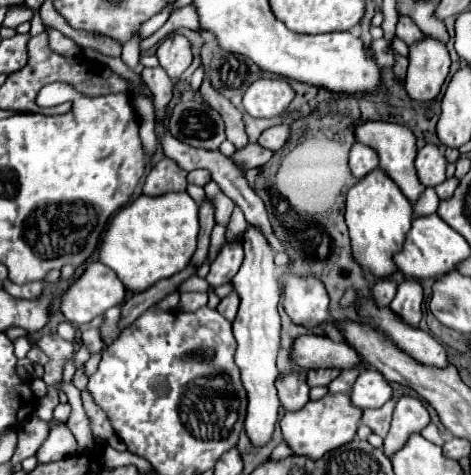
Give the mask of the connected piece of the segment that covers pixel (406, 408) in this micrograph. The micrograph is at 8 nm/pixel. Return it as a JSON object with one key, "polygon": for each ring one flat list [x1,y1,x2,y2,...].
{"polygon":[[411,395,399,397,393,409,393,421,389,435,385,437,383,451,387,455,395,453,409,439,411,433,419,433,427,423,429,423,429,413,417,397]]}

